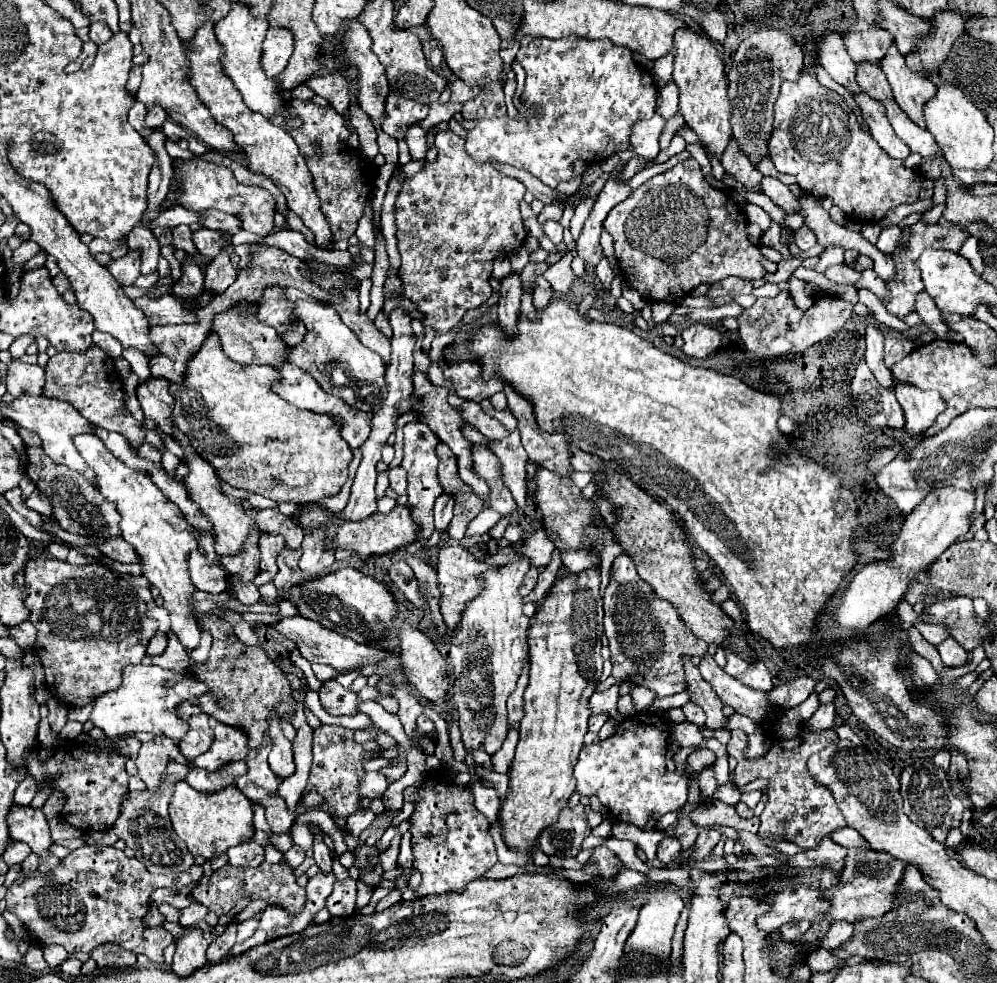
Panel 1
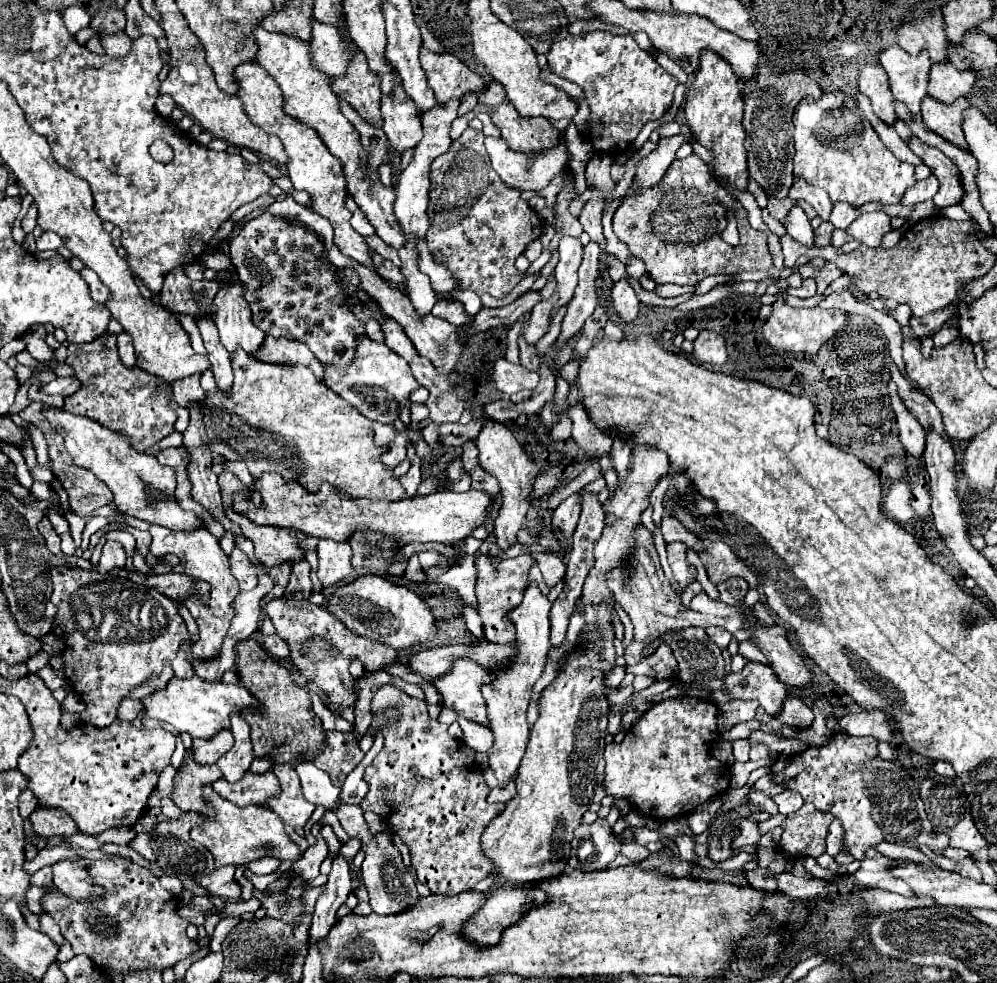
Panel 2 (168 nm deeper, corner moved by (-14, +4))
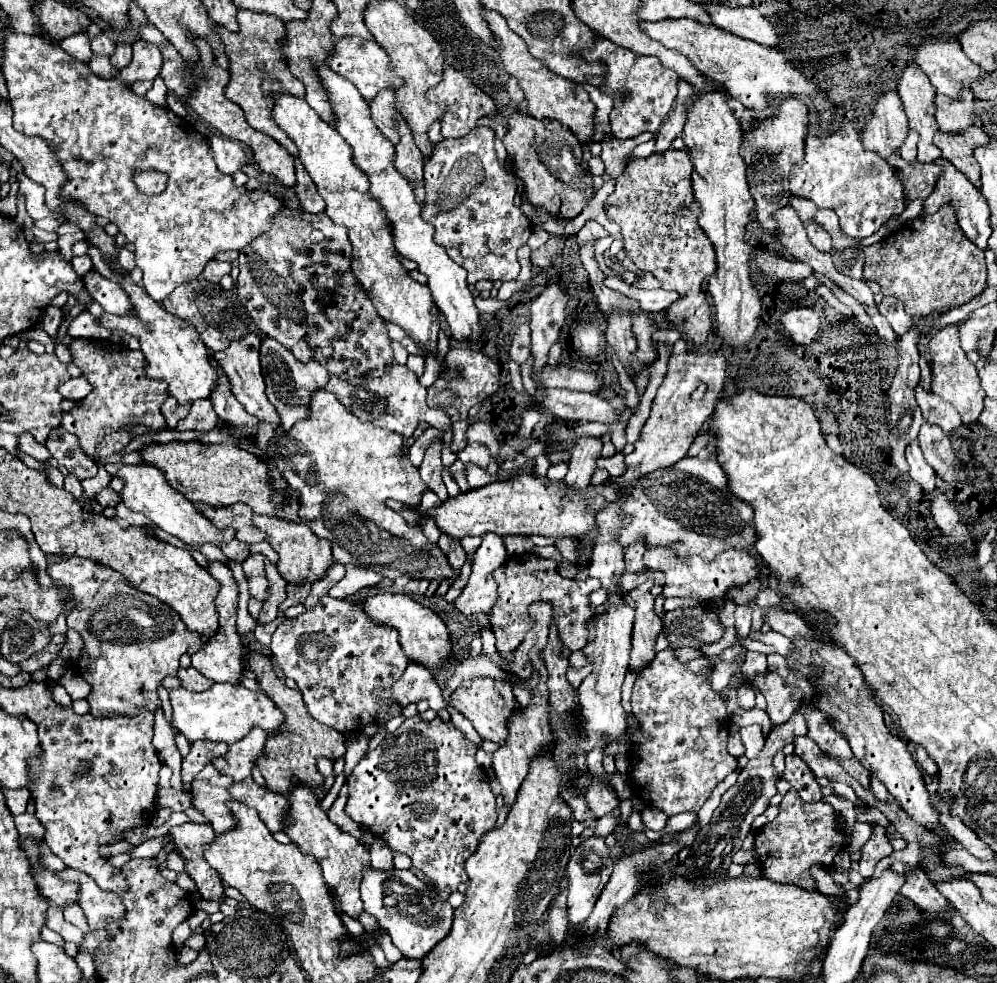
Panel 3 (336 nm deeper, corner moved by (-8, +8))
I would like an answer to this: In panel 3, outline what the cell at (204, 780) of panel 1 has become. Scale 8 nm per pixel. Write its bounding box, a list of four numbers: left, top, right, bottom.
[228,777,286,833]

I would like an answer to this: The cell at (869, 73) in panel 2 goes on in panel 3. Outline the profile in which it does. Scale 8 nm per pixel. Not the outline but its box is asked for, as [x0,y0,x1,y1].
[862,91,908,159]

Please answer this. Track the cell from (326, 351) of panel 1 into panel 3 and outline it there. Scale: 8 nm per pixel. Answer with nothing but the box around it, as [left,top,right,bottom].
[326,361,457,466]

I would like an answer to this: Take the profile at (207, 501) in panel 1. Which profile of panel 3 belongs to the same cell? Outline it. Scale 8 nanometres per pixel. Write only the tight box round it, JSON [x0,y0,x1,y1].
[252,517,334,583]

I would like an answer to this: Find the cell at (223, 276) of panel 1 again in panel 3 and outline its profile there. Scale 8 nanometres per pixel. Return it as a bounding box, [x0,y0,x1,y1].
[214,333,280,425]

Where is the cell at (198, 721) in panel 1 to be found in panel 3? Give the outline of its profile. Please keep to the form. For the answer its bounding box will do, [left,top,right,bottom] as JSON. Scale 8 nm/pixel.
[182,741,228,783]

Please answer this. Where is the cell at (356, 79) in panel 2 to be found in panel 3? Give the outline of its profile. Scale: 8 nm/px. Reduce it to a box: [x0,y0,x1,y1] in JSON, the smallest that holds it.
[368,89,398,143]

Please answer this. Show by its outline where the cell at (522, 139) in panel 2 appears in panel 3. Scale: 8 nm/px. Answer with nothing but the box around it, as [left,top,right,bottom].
[502,111,594,219]

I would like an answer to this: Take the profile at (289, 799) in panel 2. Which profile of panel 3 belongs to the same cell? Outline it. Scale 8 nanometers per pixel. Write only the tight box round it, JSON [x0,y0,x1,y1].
[284,781,370,917]

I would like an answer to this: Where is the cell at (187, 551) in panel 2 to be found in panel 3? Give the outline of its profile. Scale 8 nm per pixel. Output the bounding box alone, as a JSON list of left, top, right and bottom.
[192,561,242,683]

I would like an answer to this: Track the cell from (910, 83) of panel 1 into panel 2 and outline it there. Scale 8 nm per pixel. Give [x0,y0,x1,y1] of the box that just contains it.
[922,97,970,149]

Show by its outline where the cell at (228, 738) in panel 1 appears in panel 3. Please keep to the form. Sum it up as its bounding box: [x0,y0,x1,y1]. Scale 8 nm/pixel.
[212,729,268,781]

